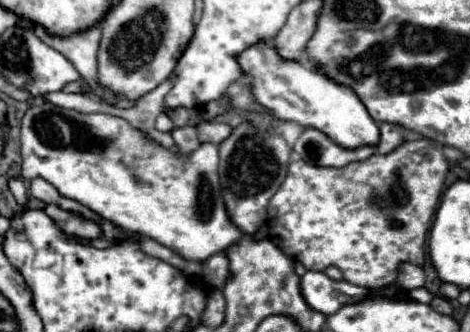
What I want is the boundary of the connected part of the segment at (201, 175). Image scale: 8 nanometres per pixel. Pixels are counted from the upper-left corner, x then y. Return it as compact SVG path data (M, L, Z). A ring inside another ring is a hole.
M44 102L40 106L30 106L22 118L22 128L20 128L20 142L22 142L22 178L26 180L32 180L36 176L48 180L50 184L54 184L58 188L58 192L66 198L74 198L78 200L80 204L92 208L94 212L98 212L102 218L114 222L116 226L128 230L128 232L134 232L134 234L140 234L140 236L146 236L146 238L152 238L156 242L160 242L162 246L174 250L176 254L180 254L184 260L192 260L192 262L206 262L208 258L212 258L214 254L218 252L224 252L228 246L232 246L234 242L238 242L242 238L242 232L240 228L234 226L234 222L230 220L228 212L226 212L226 204L224 204L224 198L220 194L220 182L218 182L218 146L216 144L200 144L198 150L190 156L190 158L184 158L178 148L174 150L166 150L162 148L158 142L146 138L140 130L132 128L124 118L118 118L118 116L108 116L108 114L82 114L82 112L76 112L76 110L66 110L66 108L60 108L60 106L54 106L50 102Z

